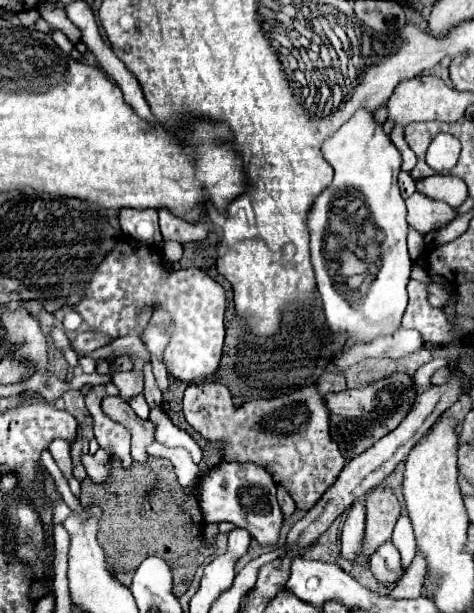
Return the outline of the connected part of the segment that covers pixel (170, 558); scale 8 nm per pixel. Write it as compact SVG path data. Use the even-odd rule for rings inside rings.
M112 457L112 469L110 475L104 483L94 483L92 479L82 481L82 493L80 501L82 503L96 503L102 507L102 519L100 519L100 531L98 531L98 541L100 547L104 549L108 557L108 567L112 573L116 573L116 579L128 585L134 577L134 571L138 569L140 561L144 561L150 555L162 557L174 573L174 593L176 597L184 595L186 587L192 581L194 571L204 563L206 555L214 553L214 547L204 545L204 517L200 513L200 505L192 505L190 491L182 489L178 481L168 481L168 459L164 457L148 457L146 463L134 461L130 467L122 467L122 461L118 457Z

